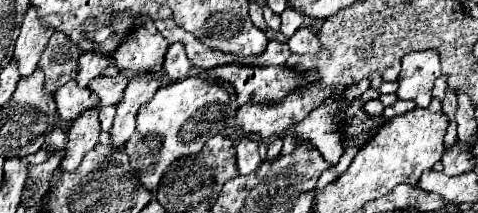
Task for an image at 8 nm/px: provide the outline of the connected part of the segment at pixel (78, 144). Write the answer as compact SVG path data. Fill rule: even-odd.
M88 109L84 111L84 115L72 121L70 141L66 145L66 155L58 171L74 171L80 165L82 157L94 149L94 145L98 143L98 135L102 131L98 113L100 109Z

